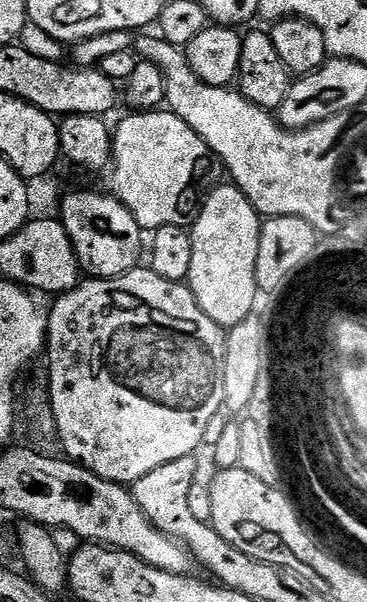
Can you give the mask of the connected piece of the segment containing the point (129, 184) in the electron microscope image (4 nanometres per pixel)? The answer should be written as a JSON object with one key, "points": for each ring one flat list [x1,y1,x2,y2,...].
{"points":[[138,110,134,116,126,116,113,129,114,158,109,169,109,191,136,218,143,230,153,230,160,226,180,226,190,228,200,218,202,203,219,183,220,161,214,155,204,138,188,126,175,112,169,110]]}

